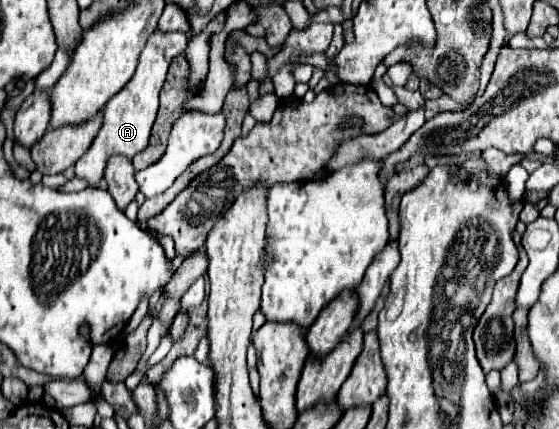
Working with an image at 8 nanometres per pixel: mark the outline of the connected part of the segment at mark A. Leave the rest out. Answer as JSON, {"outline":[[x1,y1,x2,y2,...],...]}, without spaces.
{"outline":[[154,31,150,35,150,39,140,55,140,63,138,63,134,77,124,85,124,89,120,93,116,93,106,103,106,107,102,111,102,127,100,127,98,135,94,137,88,151,74,165,76,177,84,179,90,189,98,187,100,179,104,177,104,167,112,155,124,155,124,157,132,159,136,153,140,153,148,147,150,129,152,129,152,123,154,123,154,117,158,111,158,93,166,79,168,65,174,55,185,51,187,44,187,35,178,31,176,33]]}

